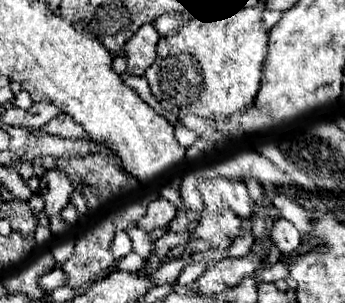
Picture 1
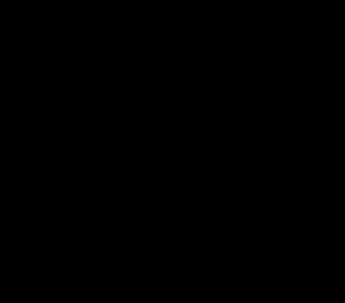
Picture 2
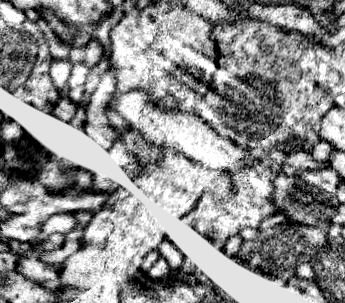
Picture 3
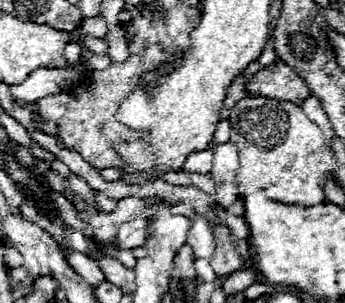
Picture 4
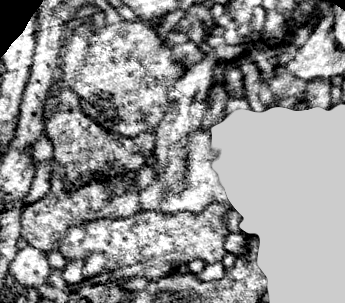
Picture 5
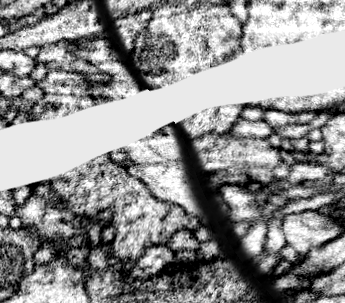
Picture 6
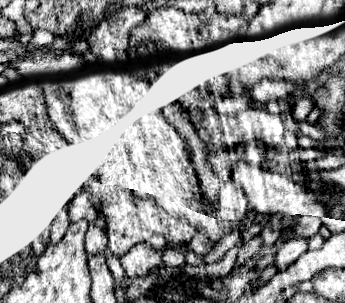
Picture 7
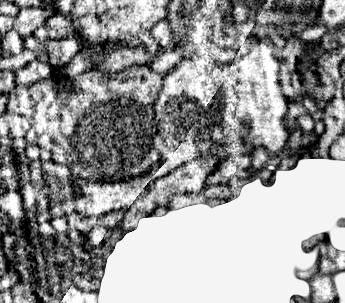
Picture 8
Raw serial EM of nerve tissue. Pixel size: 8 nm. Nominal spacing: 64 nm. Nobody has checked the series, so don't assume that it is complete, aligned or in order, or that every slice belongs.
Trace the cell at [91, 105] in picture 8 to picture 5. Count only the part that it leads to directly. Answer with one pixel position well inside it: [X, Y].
[106, 162]

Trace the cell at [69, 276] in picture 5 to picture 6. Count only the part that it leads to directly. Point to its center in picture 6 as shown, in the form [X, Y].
[34, 94]

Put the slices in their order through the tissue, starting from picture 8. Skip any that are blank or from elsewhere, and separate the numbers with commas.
8, 3, 5, 6, 7, 4, 1

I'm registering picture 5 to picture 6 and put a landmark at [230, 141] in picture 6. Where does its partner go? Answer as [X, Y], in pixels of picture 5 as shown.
[184, 77]

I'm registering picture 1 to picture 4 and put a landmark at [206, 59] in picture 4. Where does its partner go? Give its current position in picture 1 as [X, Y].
[98, 112]

